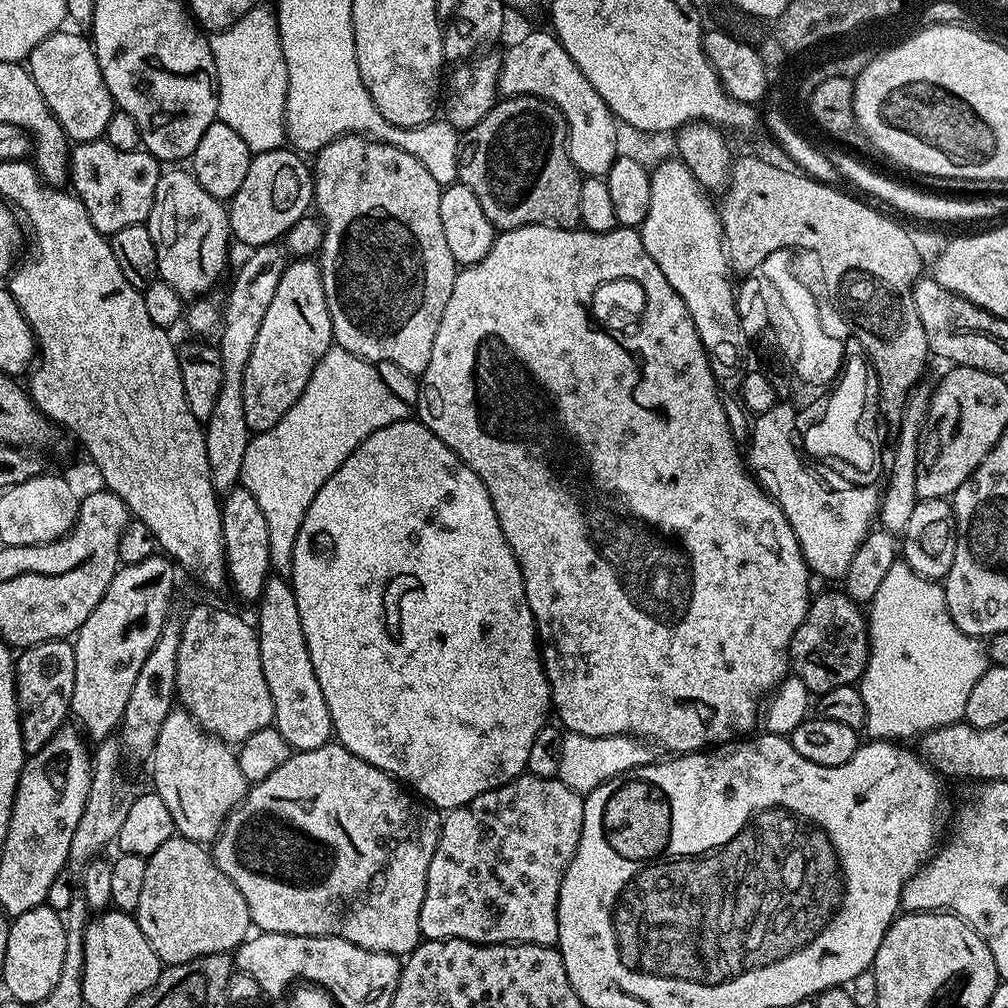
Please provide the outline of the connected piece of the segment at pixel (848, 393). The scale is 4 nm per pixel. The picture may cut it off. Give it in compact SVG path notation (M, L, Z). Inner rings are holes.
M849 355L844 361L844 367L840 370L840 375L835 384L827 393L828 401L824 404L824 413L802 432L802 448L809 457L816 460L837 460L840 464L845 464L848 468L853 468L856 472L868 472L876 464L876 443L880 440L880 428L876 423L881 423L880 414L880 383L873 373L867 359L863 355Z

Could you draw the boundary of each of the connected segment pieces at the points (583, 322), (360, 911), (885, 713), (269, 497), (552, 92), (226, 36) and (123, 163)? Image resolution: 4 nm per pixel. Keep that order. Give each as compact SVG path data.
M531 224L501 231L490 246L490 254L486 254L482 262L461 267L457 271L454 278L454 290L450 290L450 302L446 302L442 322L438 325L438 334L434 334L434 350L430 350L430 362L426 370L420 373L418 381L420 393L414 405L414 412L420 423L425 424L435 436L442 438L442 442L446 442L446 446L454 450L458 459L466 466L470 466L470 470L474 470L478 478L482 478L490 494L490 502L494 502L494 514L498 514L498 526L502 526L502 534L520 567L522 582L526 590L526 602L530 606L536 623L540 658L544 662L544 673L552 691L552 708L554 716L557 716L555 719L568 732L577 732L583 736L635 736L645 742L651 742L657 749L658 747L665 748L668 751L665 753L668 754L687 754L708 750L713 746L729 743L751 733L755 729L752 727L756 724L756 711L759 708L761 711L762 708L762 697L779 688L781 680L789 675L788 647L794 638L794 630L802 626L810 603L808 564L804 560L800 543L786 514L752 477L741 449L740 452L736 449L739 448L738 441L732 437L728 408L720 401L721 389L712 373L708 355L702 346L702 338L698 338L694 318L690 318L690 310L686 310L686 302L682 302L674 286L666 282L666 274L658 270L658 262L654 262L654 258L646 254L646 246L642 246L639 231L617 226L609 232L589 232L576 228L555 228L545 224Z
M329 742L318 750L293 751L288 760L282 762L282 766L274 770L274 774L270 774L270 778L262 778L262 782L252 784L243 800L224 820L220 835L215 837L210 851L222 874L226 874L226 878L230 878L234 886L238 886L238 894L246 898L250 918L259 931L346 938L346 942L354 942L354 946L362 946L362 950L374 950L404 958L422 942L422 902L426 898L426 878L430 870L430 858L434 858L434 850L438 846L441 823L441 813L417 799L399 780L378 770L378 766L370 766L370 762L358 758L358 754L350 754L350 750L346 750L340 743Z
M897 562L894 566L890 566L889 572L886 573L886 596L888 592L888 612L880 612L876 616L876 621L868 624L868 638L870 647L868 649L868 664L864 667L864 674L858 681L860 697L864 703L864 726L863 731L869 732L867 735L873 740L887 740L889 742L908 742L908 739L919 738L925 732L941 728L942 726L950 726L951 724L959 724L964 720L966 714L966 701L970 699L970 690L974 690L974 682L978 682L978 678L982 678L984 671L990 667L990 652L987 647L984 648L979 639L974 636L967 636L962 630L958 630L958 626L954 626L954 622L950 618L950 610L946 606L946 594L944 593L943 583L935 580L927 580L922 578L922 574L914 574L914 570L910 570L910 566L903 562Z
M333 346L314 366L314 374L310 374L310 382L306 382L298 402L270 430L257 432L249 439L240 479L266 517L273 573L291 573L294 541L310 502L314 502L314 494L374 430L409 416L410 405L394 396L379 376L377 365Z
M551 31L528 32L502 52L499 95L504 98L537 96L548 100L564 115L564 121L568 123L568 153L574 166L584 176L607 177L610 166L618 155L618 121L606 102L602 102L598 90L590 86L586 74L578 70L574 58L566 54Z
M267 6L252 8L234 26L215 33L210 43L216 67L217 121L235 130L253 154L285 147L288 71L275 11Z
M103 138L77 143L70 152L71 187L86 206L90 222L105 234L147 221L161 175L161 161L155 160L150 153L118 150Z

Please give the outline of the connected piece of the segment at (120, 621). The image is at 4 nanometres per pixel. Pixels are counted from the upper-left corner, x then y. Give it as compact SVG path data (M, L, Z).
M163 554L146 558L146 562L134 562L117 567L110 586L106 586L106 594L102 594L90 618L86 618L86 622L82 622L82 626L74 634L74 698L71 715L74 720L76 716L75 723L89 741L109 739L121 727L126 702L130 702L130 694L134 691L134 678L138 678L138 670L142 670L146 654L154 650L154 642L158 642L158 634L162 634L162 626L173 607L175 571L177 572L177 569L173 561Z

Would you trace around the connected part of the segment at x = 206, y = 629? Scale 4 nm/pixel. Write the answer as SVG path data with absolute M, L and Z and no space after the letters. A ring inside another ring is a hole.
M200 604L192 613L184 616L184 625L178 646L178 674L176 694L183 711L189 712L211 736L217 736L229 746L243 744L250 734L269 727L274 721L274 698L270 698L270 686L262 674L262 658L258 650L260 637L255 627L240 616L224 608L211 608Z

